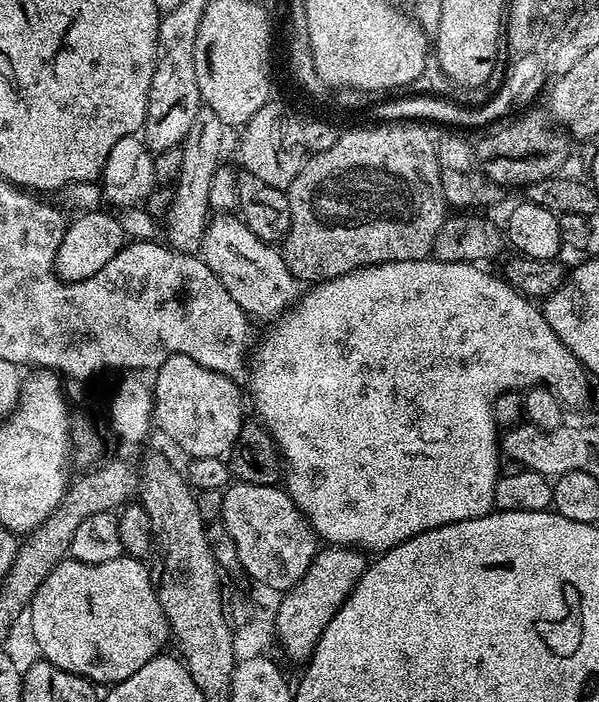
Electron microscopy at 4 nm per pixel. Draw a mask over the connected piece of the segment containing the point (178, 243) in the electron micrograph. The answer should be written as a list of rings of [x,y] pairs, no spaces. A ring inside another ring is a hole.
[[[200,107],[194,114],[190,134],[186,134],[182,145],[182,164],[179,176],[174,181],[174,202],[166,217],[167,247],[177,252],[199,253],[210,219],[210,186],[214,174],[222,165],[220,155],[224,152],[226,125],[214,110]],[[168,223],[168,226],[167,226]]]

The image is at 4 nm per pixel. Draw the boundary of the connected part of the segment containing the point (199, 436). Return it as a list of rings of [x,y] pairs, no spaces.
[[[174,354],[170,358],[166,358],[166,362],[162,362],[158,369],[155,371],[155,382],[152,382],[153,389],[153,423],[155,427],[162,430],[163,434],[172,442],[174,442],[188,458],[196,459],[198,457],[223,457],[227,455],[236,441],[240,439],[240,432],[246,422],[244,417],[244,404],[246,408],[246,402],[242,400],[242,392],[237,384],[239,384],[233,377],[218,374],[217,371],[210,370],[208,367],[204,367],[198,362],[194,362],[194,358],[186,358],[186,354]]]

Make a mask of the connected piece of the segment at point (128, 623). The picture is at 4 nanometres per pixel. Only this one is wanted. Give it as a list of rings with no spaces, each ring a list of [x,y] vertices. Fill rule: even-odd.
[[[127,554],[114,558],[110,562],[98,562],[97,564],[78,562],[71,558],[65,558],[59,564],[56,564],[50,570],[49,576],[38,586],[37,592],[32,598],[30,611],[26,616],[26,619],[28,618],[29,622],[32,623],[32,640],[40,647],[39,655],[70,674],[85,676],[96,686],[101,686],[100,684],[111,686],[122,682],[126,678],[130,678],[130,674],[135,674],[137,670],[142,670],[142,666],[146,666],[146,662],[150,662],[155,656],[161,655],[165,651],[164,643],[167,640],[169,643],[170,629],[166,614],[162,610],[162,602],[158,602],[153,573],[151,571],[148,573],[146,565],[147,563],[144,560],[135,560],[133,556]]]

